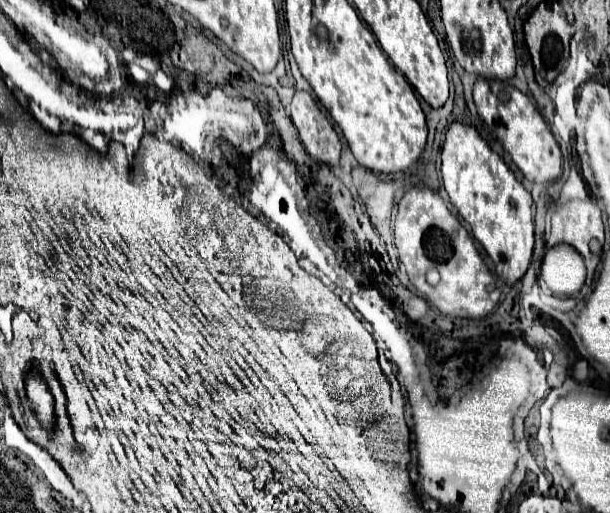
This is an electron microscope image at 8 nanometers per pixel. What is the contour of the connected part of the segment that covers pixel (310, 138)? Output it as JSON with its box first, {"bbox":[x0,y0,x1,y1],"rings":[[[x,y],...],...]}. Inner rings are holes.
{"bbox":[291,91,341,165],"rings":[[[295,91],[291,101],[291,119],[299,131],[301,143],[315,161],[325,165],[339,163],[341,141],[307,91]]]}

